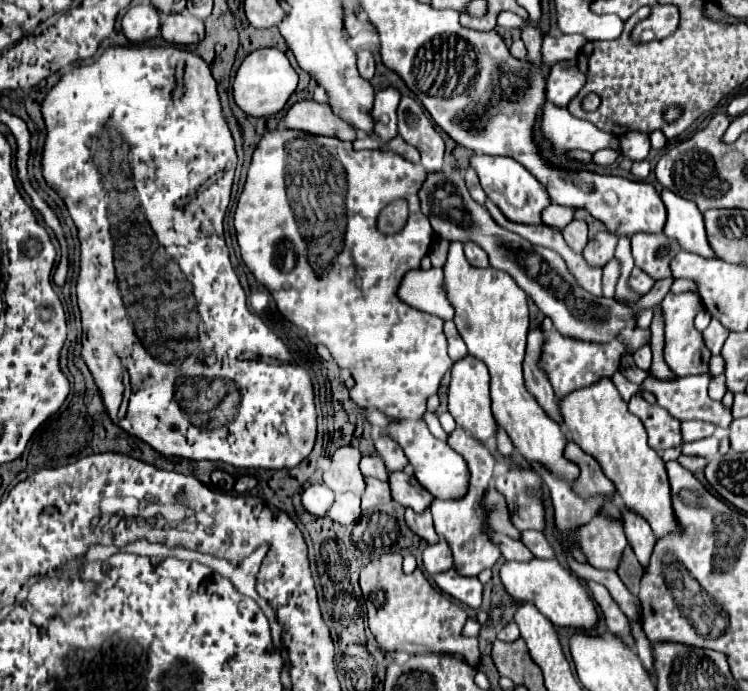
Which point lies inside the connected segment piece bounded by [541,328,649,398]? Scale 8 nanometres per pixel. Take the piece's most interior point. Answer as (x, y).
(569, 363)

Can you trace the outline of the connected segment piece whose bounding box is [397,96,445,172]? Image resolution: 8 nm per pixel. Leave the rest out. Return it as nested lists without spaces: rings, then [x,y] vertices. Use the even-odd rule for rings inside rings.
[[[403,96],[397,108],[399,136],[421,152],[421,164],[427,172],[441,172],[445,144],[425,114],[425,108],[411,96]]]

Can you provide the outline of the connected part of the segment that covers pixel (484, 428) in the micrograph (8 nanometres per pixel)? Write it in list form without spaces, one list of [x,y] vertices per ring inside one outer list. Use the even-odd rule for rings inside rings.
[[[465,356],[465,360],[459,360],[453,364],[451,370],[451,384],[449,384],[449,412],[455,418],[457,426],[467,430],[473,438],[479,442],[487,442],[497,434],[497,422],[491,414],[491,396],[489,396],[489,382],[491,376],[481,364],[481,360],[473,356]]]

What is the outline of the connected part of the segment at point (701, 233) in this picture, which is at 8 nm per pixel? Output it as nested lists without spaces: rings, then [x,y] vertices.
[[[669,190],[661,192],[661,198],[667,208],[667,224],[665,234],[679,242],[683,250],[699,254],[703,258],[715,258],[713,248],[709,246],[703,214],[693,200],[685,200],[675,196]]]

